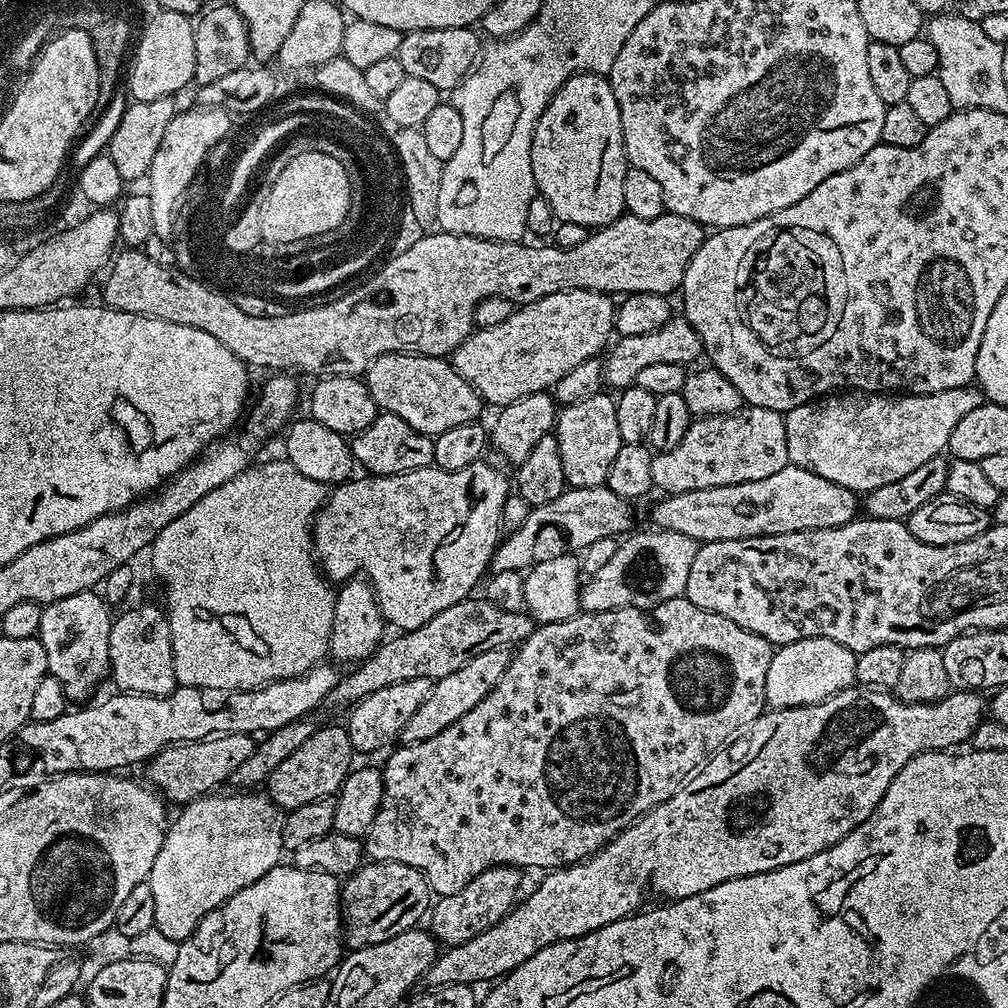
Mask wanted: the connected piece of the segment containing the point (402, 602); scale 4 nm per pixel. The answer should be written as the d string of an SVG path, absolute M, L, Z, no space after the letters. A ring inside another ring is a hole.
M478 459L462 469L454 469L452 471L437 466L419 468L413 472L403 472L400 476L374 476L368 474L363 477L365 480L353 478L344 481L342 484L335 485L331 489L330 495L325 499L320 511L316 513L312 526L314 555L323 575L329 581L343 582L353 579L357 574L363 574L371 583L372 590L376 594L376 601L380 603L380 613L383 614L385 621L391 627L392 624L396 627L393 629L405 632L430 622L430 618L434 618L434 614L442 614L442 610L469 599L473 595L472 587L476 583L479 585L485 579L492 563L492 555L496 552L496 545L502 539L500 519L502 518L503 504L510 495L509 477L507 480L494 465L484 463L483 459Z

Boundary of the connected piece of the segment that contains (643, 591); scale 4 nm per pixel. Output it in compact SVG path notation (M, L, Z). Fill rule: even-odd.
M637 531L621 539L614 558L610 558L610 562L606 562L602 570L587 577L580 590L580 607L583 611L652 608L670 598L684 595L686 578L690 578L690 566L694 566L697 541L677 532L651 531L640 533Z

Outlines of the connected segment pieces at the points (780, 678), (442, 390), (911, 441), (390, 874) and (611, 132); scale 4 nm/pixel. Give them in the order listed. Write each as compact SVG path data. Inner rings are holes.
M806 638L777 647L772 654L770 670L766 670L764 699L772 708L797 708L829 700L834 694L856 684L856 657L857 653L838 642L830 642L830 638Z
M392 352L379 356L368 365L366 383L377 409L402 418L402 422L414 426L414 430L433 438L452 427L470 424L481 419L482 401L479 392L474 390L470 382L466 382L466 378L462 378L462 374L456 372L447 359L439 356L413 355L411 352Z
M976 386L942 390L941 392L922 392L919 394L865 394L855 390L844 390L839 394L822 396L810 401L808 404L803 404L794 410L790 410L784 416L788 459L791 463L798 465L798 467L810 470L830 482L838 482L838 486L846 486L851 492L867 494L880 486L885 486L886 483L895 482L898 478L905 478L906 474L913 473L924 462L941 455L948 447L950 434L954 434L954 426L958 426L958 422L962 422L962 418L966 418L966 414L970 414L970 410L977 408L981 402L982 393L979 387Z
M398 862L365 863L343 881L340 890L343 943L352 950L365 948L417 927L429 911L428 896L428 883L418 870Z
M577 72L553 94L546 110L542 110L536 119L530 166L534 170L536 191L550 202L557 221L578 222L578 226L595 230L605 228L625 215L622 186L626 183L630 165L624 152L622 114L618 110L618 98L614 98L611 79L596 76L593 72Z

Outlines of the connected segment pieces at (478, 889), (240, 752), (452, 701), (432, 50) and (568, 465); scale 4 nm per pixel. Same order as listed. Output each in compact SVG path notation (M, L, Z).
M498 864L494 868L482 870L478 878L466 882L466 886L458 890L458 894L439 897L430 908L432 935L441 945L450 948L470 942L472 938L478 938L478 934L494 927L499 920L503 920L512 911L518 900L516 887L520 884L520 876L522 876L521 869L514 868L510 864Z
M246 734L214 736L207 740L190 740L183 744L169 744L157 756L152 757L147 765L147 768L149 767L149 778L147 777L147 779L159 789L163 799L169 805L185 806L192 800L215 793L221 787L219 784L227 785L242 762L255 753L257 745L257 741Z
M508 648L486 650L486 654L478 654L478 658L470 658L470 662L462 666L462 670L454 670L454 674L435 681L432 693L426 698L426 702L422 702L422 706L414 710L410 722L406 722L406 726L400 731L399 743L405 745L426 742L426 738L434 738L434 734L440 734L442 730L446 730L446 726L454 726L458 718L470 714L470 710L474 710L474 706L478 706L482 698L491 694L494 686L498 686L512 658L513 653Z
M466 27L405 32L395 55L402 62L404 75L422 78L441 90L457 88L476 67L482 51L482 43L472 31L471 27Z
M601 394L559 409L554 435L562 454L562 470L568 488L598 488L607 481L610 465L621 446L616 401Z

